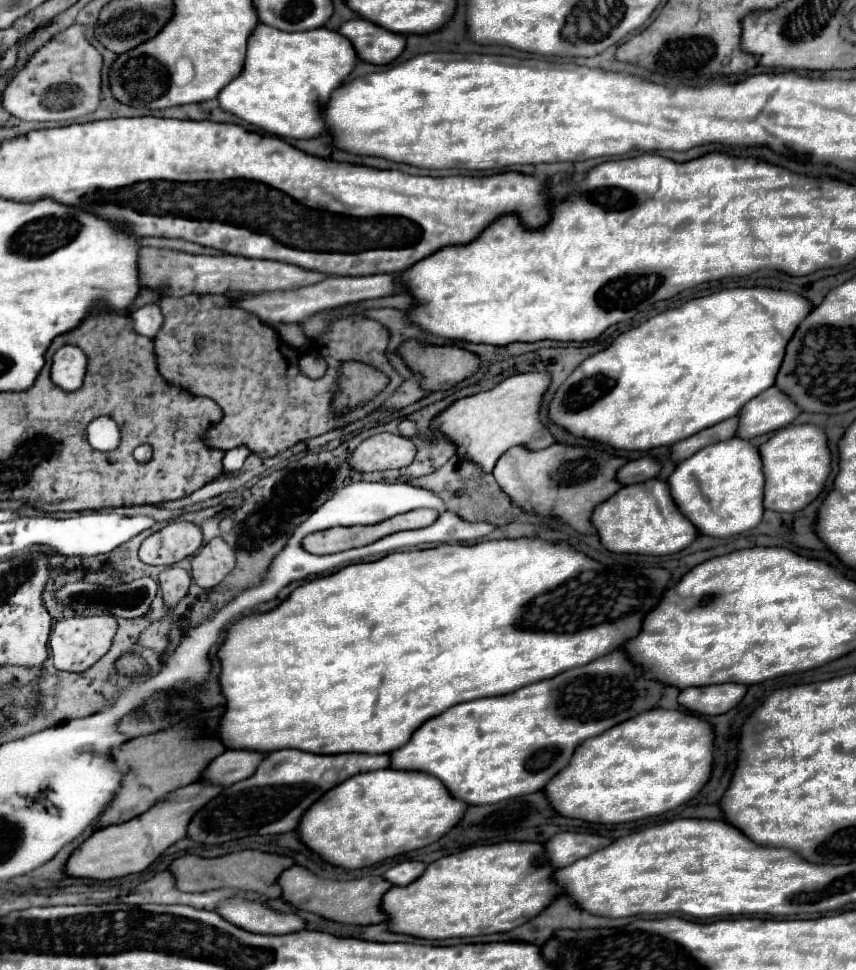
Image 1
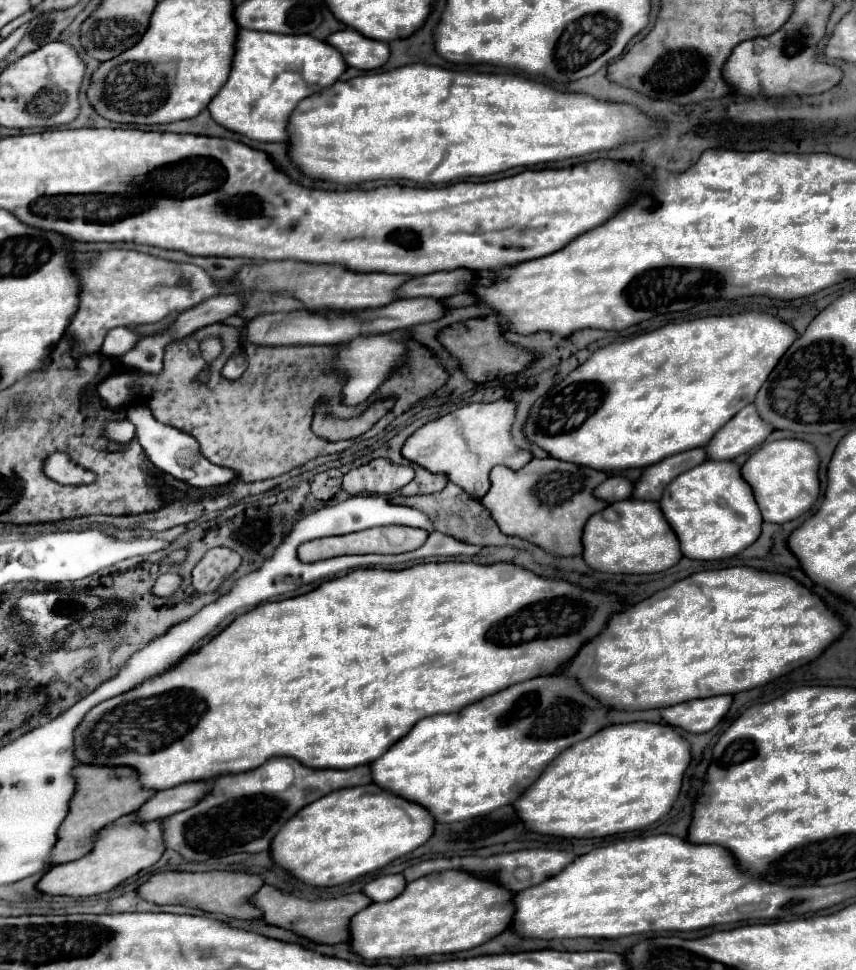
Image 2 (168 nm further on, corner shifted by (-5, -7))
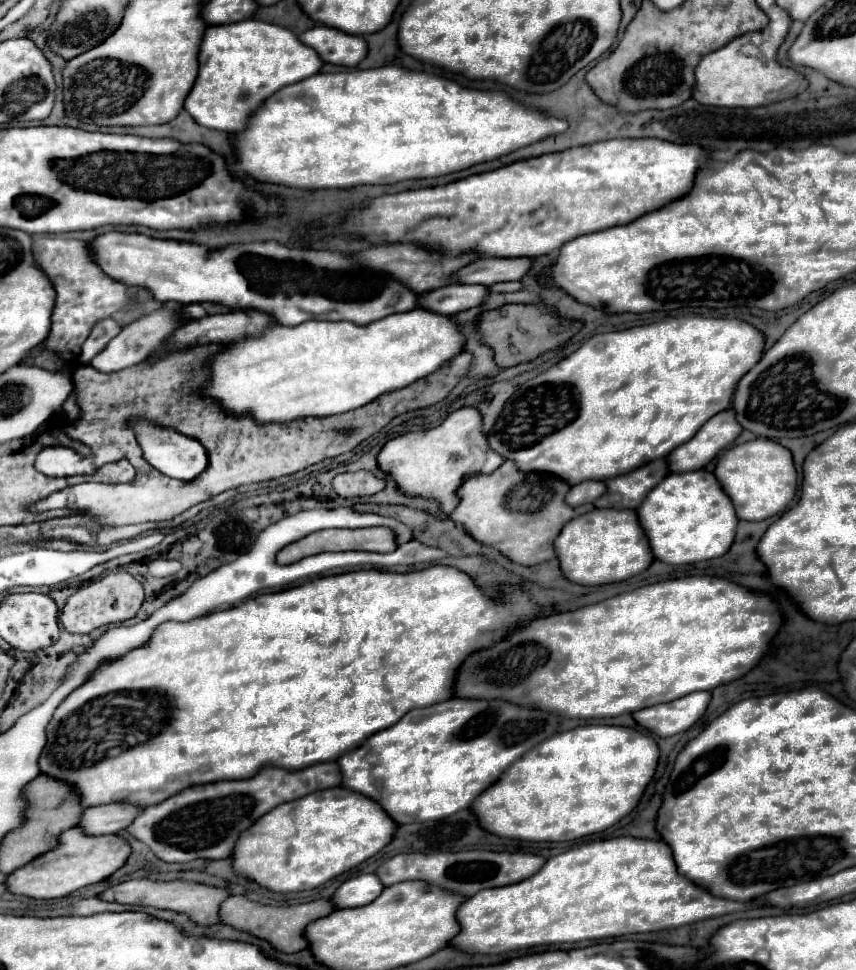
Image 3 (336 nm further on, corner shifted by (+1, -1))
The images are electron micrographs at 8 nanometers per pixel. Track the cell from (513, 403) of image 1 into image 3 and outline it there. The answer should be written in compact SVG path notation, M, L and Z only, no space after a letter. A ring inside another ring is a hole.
M461 407L433 429L405 433L387 441L377 461L385 473L393 475L403 491L439 499L443 513L449 515L461 501L457 491L465 479L471 473L493 473L505 459L489 447L487 435L483 433L481 411L475 407Z

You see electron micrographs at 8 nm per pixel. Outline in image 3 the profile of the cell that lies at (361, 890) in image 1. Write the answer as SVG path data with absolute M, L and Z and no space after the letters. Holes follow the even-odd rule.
M233 895L221 905L221 921L235 929L251 931L257 937L267 939L279 951L293 953L293 951L301 951L301 949L309 947L309 941L305 937L305 927L311 921L327 917L333 911L335 911L335 905L331 899L317 899L311 903L289 905L289 907L273 907L273 905L259 905L255 901L249 901L245 895Z

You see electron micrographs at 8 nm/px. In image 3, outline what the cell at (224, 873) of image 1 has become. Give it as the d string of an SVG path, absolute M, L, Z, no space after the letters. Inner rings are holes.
M131 879L113 885L107 889L101 899L105 901L117 901L117 903L129 903L129 905L151 905L159 909L173 909L179 913L187 913L193 921L201 925L215 925L221 921L219 917L219 907L221 903L231 897L229 891L205 883L195 883L195 881L149 881L149 879Z

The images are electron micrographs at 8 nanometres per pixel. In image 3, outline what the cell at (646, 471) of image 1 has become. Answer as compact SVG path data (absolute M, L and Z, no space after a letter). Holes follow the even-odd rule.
M585 481L571 487L569 495L565 497L569 505L583 505L583 503L595 503L597 497L605 493L605 481Z

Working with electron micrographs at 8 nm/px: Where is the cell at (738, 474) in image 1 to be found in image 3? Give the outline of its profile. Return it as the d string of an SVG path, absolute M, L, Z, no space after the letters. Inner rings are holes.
M697 469L685 473L669 473L637 509L639 523L649 535L655 559L671 565L697 563L721 557L735 541L739 517L733 501L721 489L715 473Z

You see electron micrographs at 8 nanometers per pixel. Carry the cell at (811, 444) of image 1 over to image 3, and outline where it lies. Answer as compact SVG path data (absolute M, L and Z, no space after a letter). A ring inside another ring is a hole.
M765 437L735 445L725 451L715 467L715 475L721 481L725 493L731 497L737 517L745 521L763 521L781 513L797 493L797 471L791 451Z

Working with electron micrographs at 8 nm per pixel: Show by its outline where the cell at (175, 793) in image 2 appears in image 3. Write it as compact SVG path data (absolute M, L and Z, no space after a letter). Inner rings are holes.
M109 803L99 807L89 807L85 811L79 827L91 835L107 835L127 829L137 815L143 813L143 807L133 803Z

